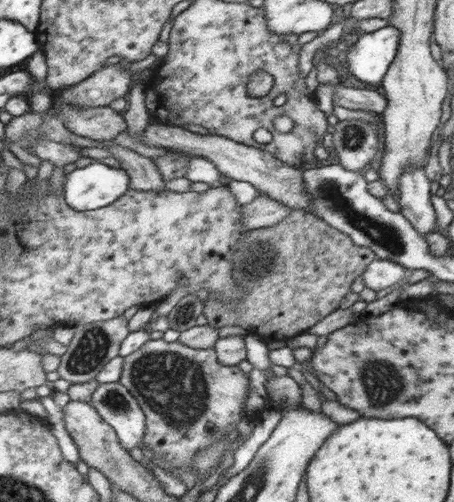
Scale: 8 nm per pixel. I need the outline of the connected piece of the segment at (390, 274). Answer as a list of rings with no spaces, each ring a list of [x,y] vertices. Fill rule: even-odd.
[[[376,257],[369,265],[365,266],[361,279],[363,279],[363,285],[367,289],[376,292],[393,285],[407,274],[409,271],[405,270],[402,265]]]

